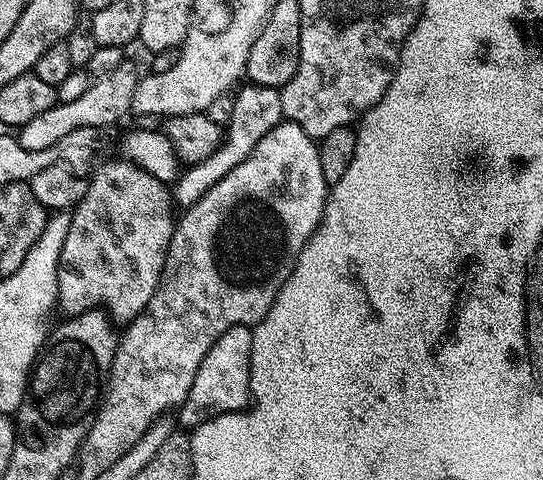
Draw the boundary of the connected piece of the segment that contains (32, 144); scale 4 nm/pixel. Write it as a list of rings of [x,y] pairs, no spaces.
[[[123,63],[120,67],[108,71],[108,75],[93,78],[88,91],[84,91],[84,95],[72,99],[72,103],[59,101],[48,111],[36,115],[36,119],[28,119],[28,123],[24,123],[17,130],[16,138],[28,151],[43,151],[44,148],[59,142],[64,135],[71,134],[77,128],[100,127],[105,129],[116,126],[117,121],[126,112],[128,114],[131,112],[132,95],[136,93],[139,76],[139,70],[134,70],[130,63]]]

